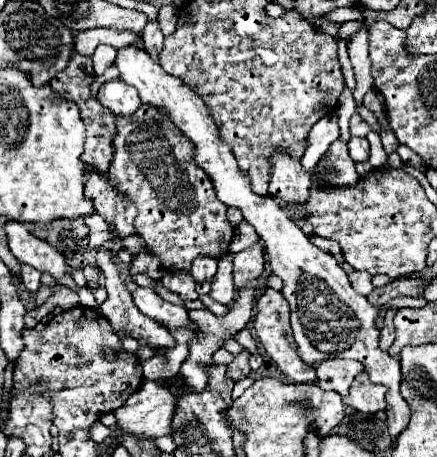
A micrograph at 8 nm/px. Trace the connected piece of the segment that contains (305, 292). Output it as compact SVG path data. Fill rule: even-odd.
M133 45L117 51L115 65L121 71L121 79L139 91L143 103L155 107L161 115L167 115L177 125L177 129L193 143L195 165L209 175L219 201L239 209L243 213L243 219L253 225L259 237L267 243L269 269L285 283L281 293L291 305L291 327L299 357L311 367L337 357L363 363L369 381L389 387L385 397L387 427L391 441L397 441L401 431L407 429L409 407L399 393L399 361L385 351L379 351L379 331L375 327L379 309L351 287L347 273L337 265L335 257L317 249L273 197L261 197L251 189L251 179L239 169L231 147L223 143L217 123L213 121L207 105L199 99L199 95L195 95L195 91L191 91L181 79L167 75L167 71L159 63L147 57L147 51L139 51Z

